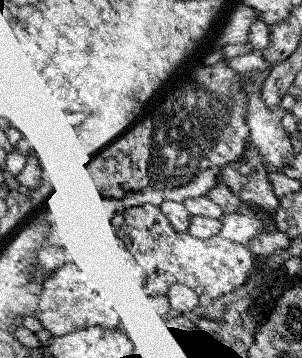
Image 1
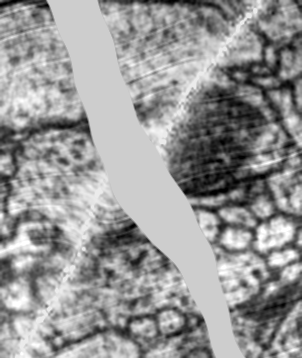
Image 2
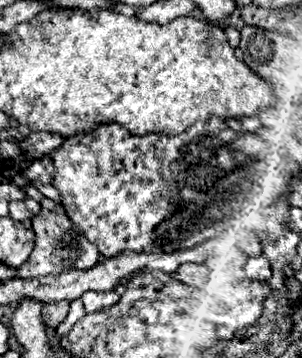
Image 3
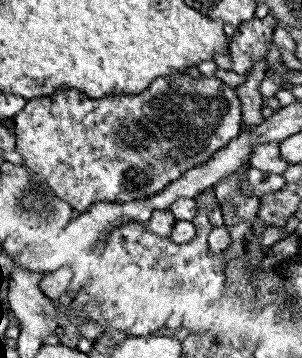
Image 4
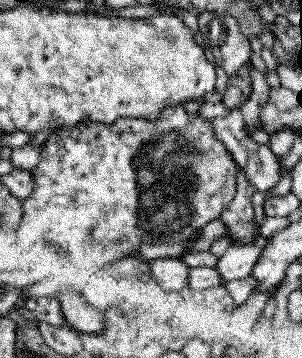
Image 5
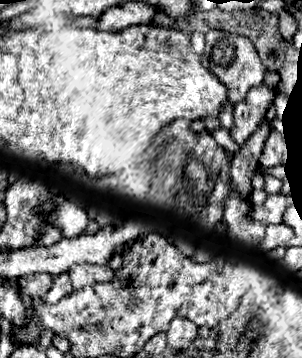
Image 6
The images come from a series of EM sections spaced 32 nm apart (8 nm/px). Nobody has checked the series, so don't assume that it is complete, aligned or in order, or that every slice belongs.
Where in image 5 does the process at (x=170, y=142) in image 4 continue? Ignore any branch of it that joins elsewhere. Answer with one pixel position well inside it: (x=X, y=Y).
(x=97, y=189)

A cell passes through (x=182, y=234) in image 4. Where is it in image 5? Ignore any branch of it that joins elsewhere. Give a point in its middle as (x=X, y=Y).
(x=201, y=278)

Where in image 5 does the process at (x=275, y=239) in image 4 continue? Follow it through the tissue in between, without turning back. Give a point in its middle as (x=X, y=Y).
(x=240, y=289)

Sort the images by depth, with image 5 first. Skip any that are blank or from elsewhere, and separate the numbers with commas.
5, 2, 1, 6, 3, 4

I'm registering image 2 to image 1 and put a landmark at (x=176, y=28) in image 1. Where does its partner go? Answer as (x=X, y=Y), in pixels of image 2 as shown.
(x=160, y=31)

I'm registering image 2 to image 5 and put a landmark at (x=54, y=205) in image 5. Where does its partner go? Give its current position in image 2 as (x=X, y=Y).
(x=41, y=187)

